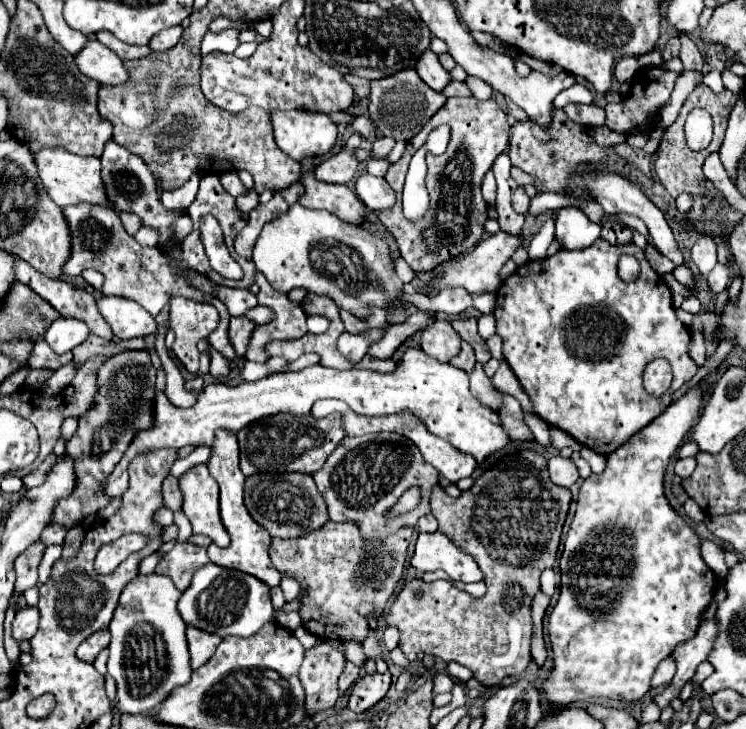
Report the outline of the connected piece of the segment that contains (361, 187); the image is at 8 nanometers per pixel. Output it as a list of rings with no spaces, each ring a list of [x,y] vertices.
[[[363,174],[355,182],[355,192],[359,200],[373,212],[389,210],[395,204],[395,192],[389,188],[385,178]]]

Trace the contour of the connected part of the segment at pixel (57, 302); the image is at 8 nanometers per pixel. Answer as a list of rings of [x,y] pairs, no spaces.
[[[19,256],[15,258],[15,276],[19,282],[31,286],[43,300],[47,300],[61,316],[75,316],[77,320],[85,320],[89,324],[89,330],[105,340],[113,340],[113,330],[109,324],[101,318],[99,310],[93,308],[93,296],[83,290],[75,288],[65,280],[53,280],[37,270],[33,270],[25,260]]]

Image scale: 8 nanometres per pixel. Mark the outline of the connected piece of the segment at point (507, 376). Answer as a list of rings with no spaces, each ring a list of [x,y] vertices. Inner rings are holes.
[[[501,364],[501,368],[499,368],[499,370],[495,372],[495,376],[493,376],[493,382],[495,382],[495,386],[497,386],[499,390],[505,390],[507,394],[511,394],[511,392],[513,392],[513,396],[517,396],[517,398],[519,398],[521,406],[523,406],[523,408],[527,408],[527,410],[531,410],[531,404],[529,404],[527,394],[523,392],[523,388],[521,388],[519,380],[515,378],[513,370],[511,370],[507,364]]]

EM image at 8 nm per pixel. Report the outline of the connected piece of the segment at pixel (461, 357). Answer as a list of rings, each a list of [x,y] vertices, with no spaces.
[[[461,342],[461,352],[451,360],[453,366],[457,368],[463,368],[465,372],[471,372],[475,368],[475,354],[473,354],[473,348],[467,344],[467,342]]]

